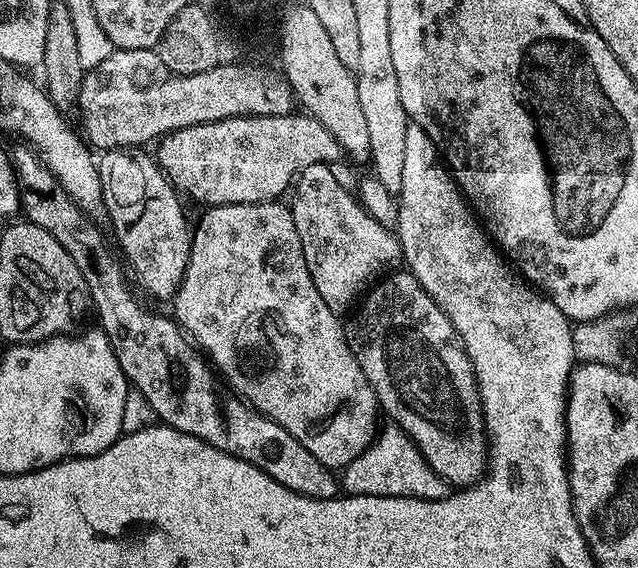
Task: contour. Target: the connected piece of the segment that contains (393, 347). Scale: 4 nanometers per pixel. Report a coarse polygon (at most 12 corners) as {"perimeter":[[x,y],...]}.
{"perimeter":[[408,270],[344,321],[380,411],[450,486],[489,442],[471,358]]}

